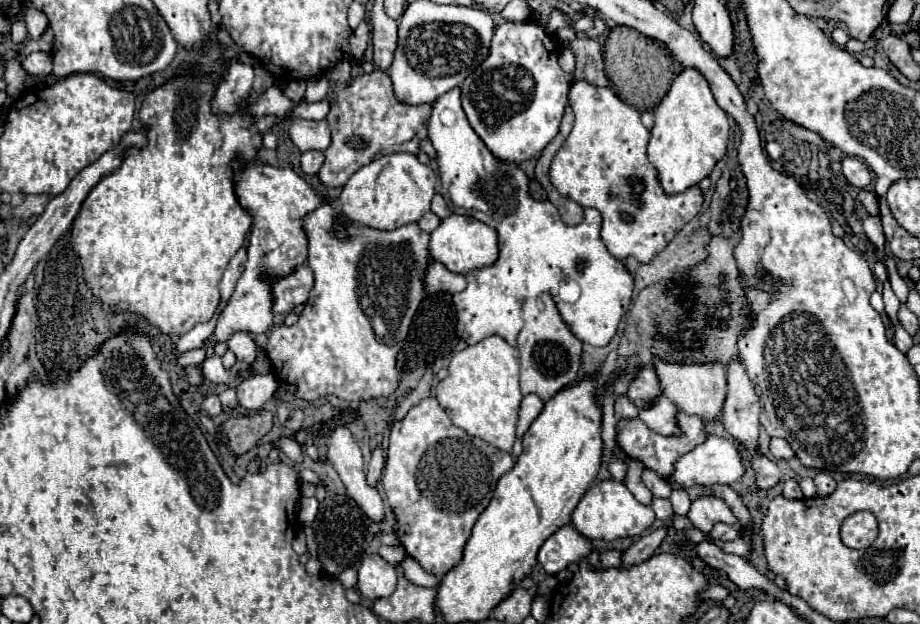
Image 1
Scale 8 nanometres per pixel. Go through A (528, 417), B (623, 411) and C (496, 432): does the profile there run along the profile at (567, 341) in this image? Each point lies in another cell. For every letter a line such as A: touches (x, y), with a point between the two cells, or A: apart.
A: touches (535, 395)
B: apart
C: touches (518, 370)

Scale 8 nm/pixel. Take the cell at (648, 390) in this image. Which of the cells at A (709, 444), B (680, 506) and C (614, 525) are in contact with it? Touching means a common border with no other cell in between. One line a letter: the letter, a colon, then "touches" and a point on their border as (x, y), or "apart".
A: apart
B: apart
C: apart

